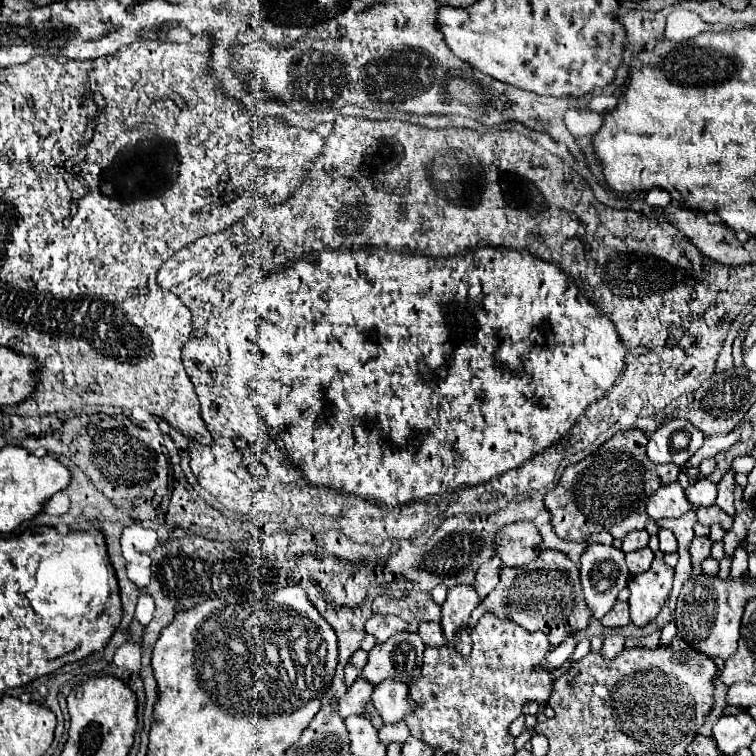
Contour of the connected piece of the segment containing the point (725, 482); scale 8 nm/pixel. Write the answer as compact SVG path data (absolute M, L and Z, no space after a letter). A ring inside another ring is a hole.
M729 469L725 475L723 475L723 479L721 479L721 483L719 483L719 493L717 493L715 503L721 507L729 517L733 517L735 519L735 505L734 505L734 489L735 489L735 480L734 480L733 469Z

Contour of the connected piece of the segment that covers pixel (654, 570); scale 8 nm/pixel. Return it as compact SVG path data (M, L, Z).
M655 559L645 573L631 575L629 579L631 621L639 627L653 621L661 611L661 605L667 599L671 585L673 569L659 559Z

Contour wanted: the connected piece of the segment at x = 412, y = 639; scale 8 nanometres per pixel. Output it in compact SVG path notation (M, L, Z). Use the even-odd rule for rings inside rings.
M399 631L369 651L363 677L373 685L379 685L385 679L411 683L411 679L419 677L423 649L425 645L415 631Z

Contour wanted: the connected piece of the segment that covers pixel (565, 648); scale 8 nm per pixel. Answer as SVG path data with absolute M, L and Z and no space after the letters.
M567 635L565 641L555 651L551 651L551 655L547 655L547 659L549 659L547 667L563 665L569 659L569 655L575 651L575 647L577 647L577 637L575 635Z

